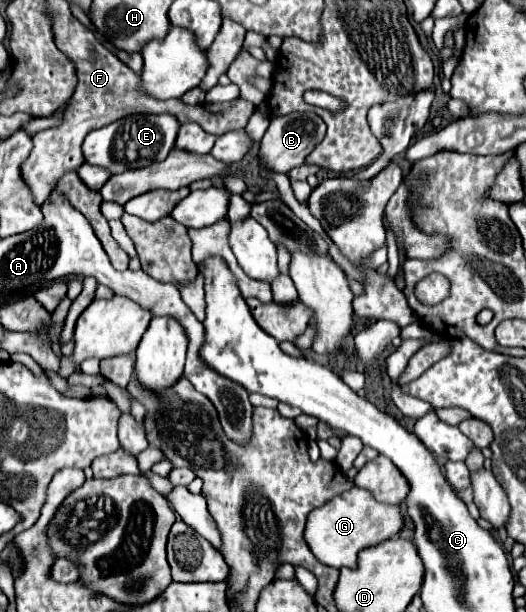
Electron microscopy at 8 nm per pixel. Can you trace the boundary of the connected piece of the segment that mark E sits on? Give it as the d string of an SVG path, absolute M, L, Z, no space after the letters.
M131 115L131 117L119 119L117 123L111 123L109 127L101 127L101 129L91 131L83 141L83 157L87 163L103 167L111 175L123 173L125 169L143 169L155 161L163 161L169 155L169 151L175 145L177 131L179 131L179 123L173 119L173 115L135 115L135 117Z

